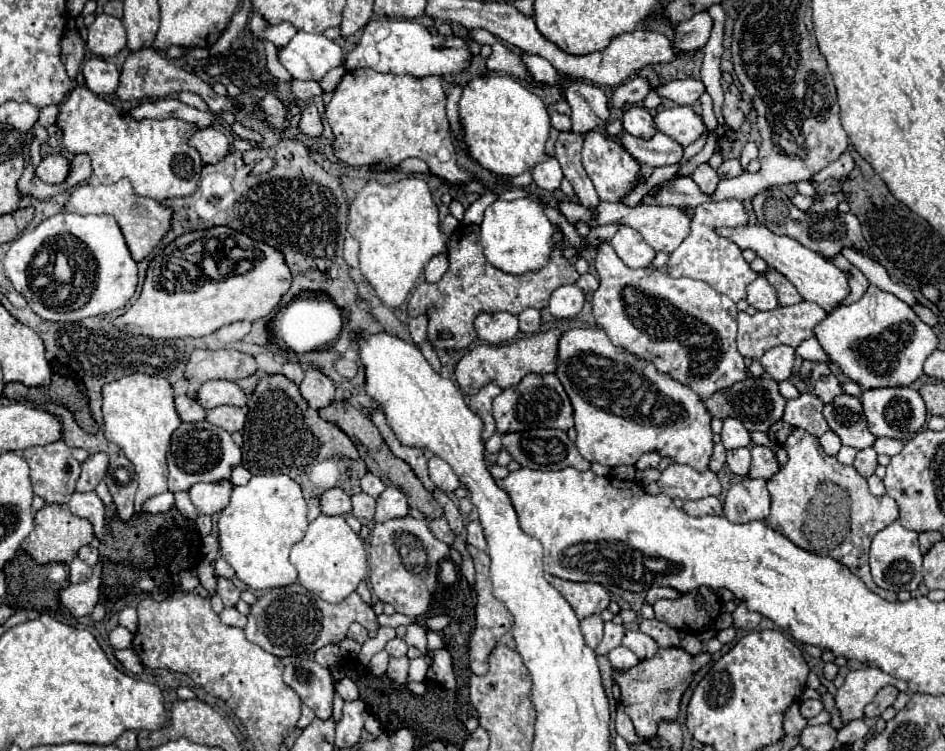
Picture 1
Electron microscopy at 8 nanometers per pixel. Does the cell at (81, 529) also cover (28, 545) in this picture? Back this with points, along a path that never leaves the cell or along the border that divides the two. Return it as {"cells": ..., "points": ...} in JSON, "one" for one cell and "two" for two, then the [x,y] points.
{"cells":"one","points":[[54,541]]}

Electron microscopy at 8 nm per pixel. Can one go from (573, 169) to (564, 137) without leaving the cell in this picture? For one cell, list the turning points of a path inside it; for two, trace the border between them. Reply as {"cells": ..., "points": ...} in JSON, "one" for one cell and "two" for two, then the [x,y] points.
{"cells":"one","points":[[570,154]]}

